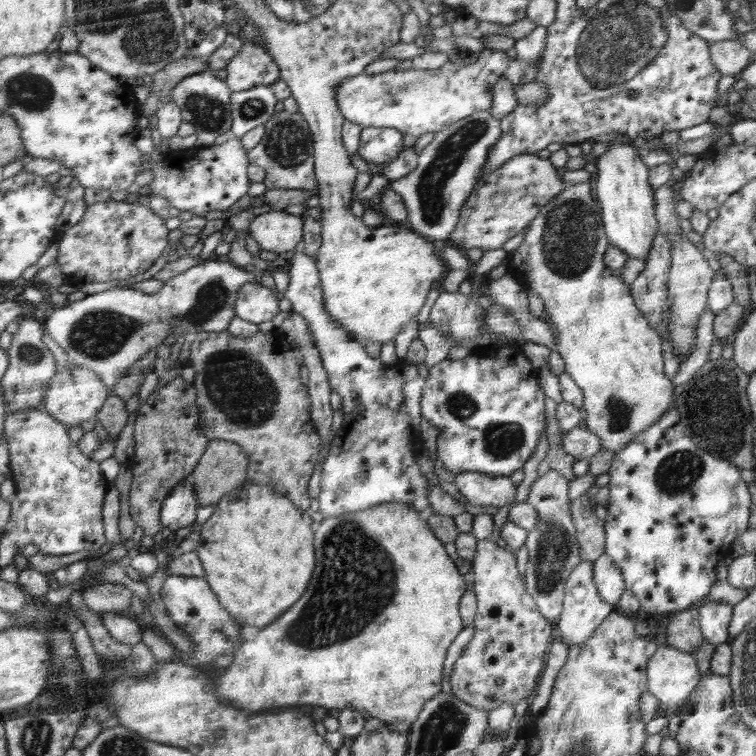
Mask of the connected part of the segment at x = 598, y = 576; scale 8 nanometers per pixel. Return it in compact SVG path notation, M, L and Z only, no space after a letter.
M608 553L602 554L594 564L594 581L601 597L616 606L626 589L622 571L610 560Z

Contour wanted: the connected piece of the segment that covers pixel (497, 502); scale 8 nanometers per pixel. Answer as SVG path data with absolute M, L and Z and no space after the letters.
M459 472L454 478L460 494L474 506L502 507L514 502L516 486L509 476Z

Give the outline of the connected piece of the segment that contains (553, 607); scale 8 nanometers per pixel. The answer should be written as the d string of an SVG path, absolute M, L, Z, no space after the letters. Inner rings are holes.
M550 469L546 474L539 475L530 486L526 502L537 512L537 523L531 531L527 531L526 550L528 564L524 578L528 592L532 593L536 604L544 616L556 621L562 613L563 601L566 597L564 586L576 566L580 565L579 544L575 537L575 521L571 514L568 499L568 482L560 472Z

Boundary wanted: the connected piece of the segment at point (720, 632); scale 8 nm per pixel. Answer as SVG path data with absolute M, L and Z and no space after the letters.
M706 601L699 610L699 625L707 643L716 646L730 642L730 624L734 616L733 606L728 603Z

